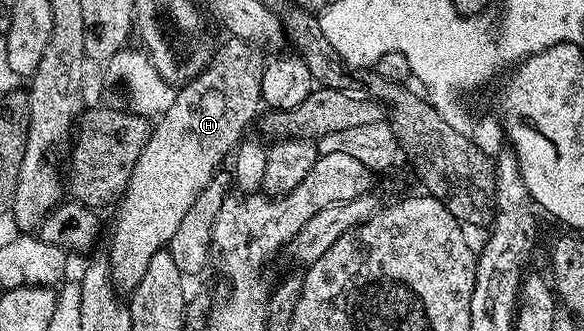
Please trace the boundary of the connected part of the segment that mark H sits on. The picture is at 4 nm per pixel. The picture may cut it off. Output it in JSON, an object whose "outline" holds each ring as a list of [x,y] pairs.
{"outline":[[[227,37],[225,41],[219,50],[217,47],[211,53],[208,65],[175,93],[172,108],[168,108],[153,123],[148,144],[144,144],[144,152],[140,152],[140,160],[136,160],[136,168],[132,168],[126,191],[117,203],[118,215],[114,218],[114,231],[110,234],[108,265],[114,289],[119,292],[129,292],[140,284],[152,256],[156,256],[158,250],[169,247],[180,220],[184,220],[188,208],[192,208],[192,200],[196,200],[196,196],[204,192],[208,180],[219,173],[221,166],[218,165],[233,155],[238,143],[243,141],[245,134],[242,133],[246,125],[254,117],[259,117],[258,109],[263,109],[260,83],[264,81],[267,55],[251,42],[232,37]]]}

